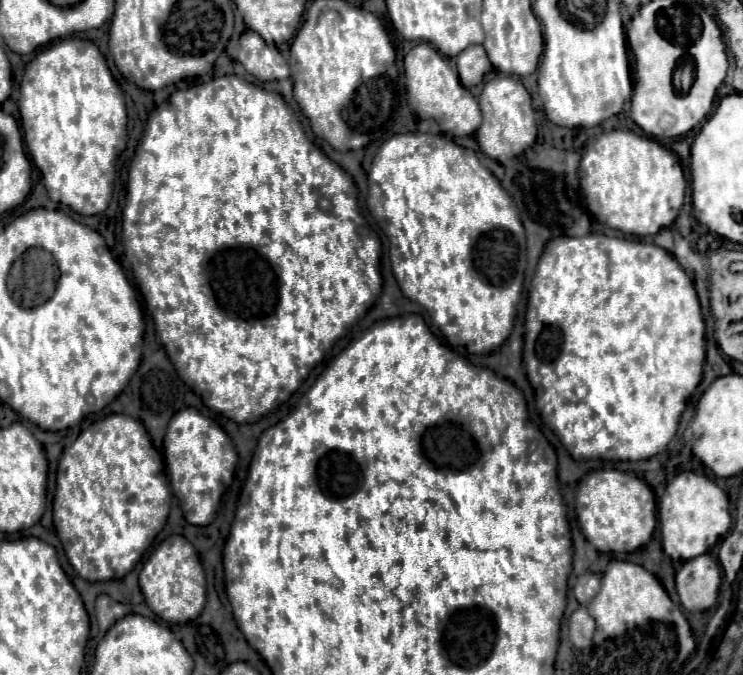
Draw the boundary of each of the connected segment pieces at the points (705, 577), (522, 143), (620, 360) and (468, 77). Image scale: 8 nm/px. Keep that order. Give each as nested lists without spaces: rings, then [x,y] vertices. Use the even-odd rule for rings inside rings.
[[[699,555],[677,571],[677,593],[687,611],[705,611],[715,605],[721,571],[711,555]]]
[[[496,76],[489,83],[485,83],[479,95],[479,107],[483,113],[483,123],[475,133],[475,139],[485,155],[491,159],[501,157],[515,157],[521,155],[535,143],[537,125],[531,107],[531,97],[523,83],[515,76]]]
[[[589,233],[585,237],[555,237],[545,245],[537,263],[535,277],[529,289],[527,315],[525,315],[525,345],[523,363],[527,379],[535,389],[535,405],[543,423],[561,439],[573,459],[609,459],[609,461],[643,461],[661,453],[677,433],[679,417],[689,397],[701,381],[705,361],[705,323],[701,317],[699,299],[691,277],[681,269],[671,253],[654,243],[642,243],[631,238],[618,238]]]
[[[469,45],[463,53],[457,57],[457,71],[461,77],[461,83],[465,87],[477,85],[483,81],[483,75],[489,73],[493,67],[487,59],[487,53],[481,45]]]

